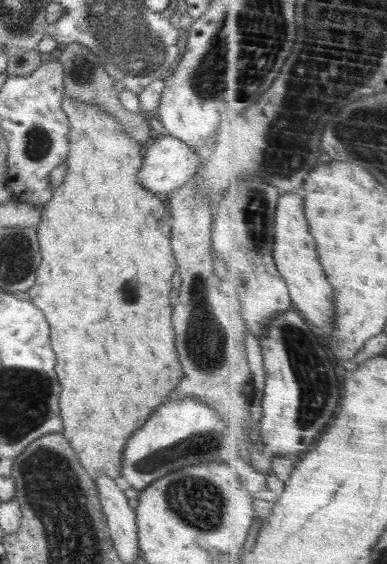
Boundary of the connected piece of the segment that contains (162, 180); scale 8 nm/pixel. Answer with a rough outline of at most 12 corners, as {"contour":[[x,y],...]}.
{"contour":[[164,133],[143,150],[137,172],[153,195],[172,194],[202,156]]}

